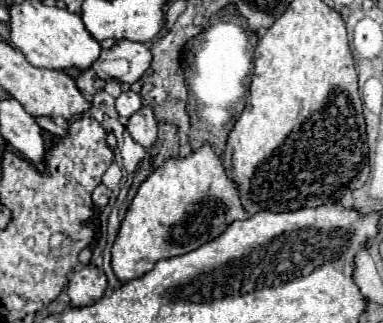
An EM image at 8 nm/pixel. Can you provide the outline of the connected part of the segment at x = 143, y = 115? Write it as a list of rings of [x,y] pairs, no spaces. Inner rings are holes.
[[[141,106],[139,112],[135,112],[131,118],[129,118],[129,124],[127,124],[127,132],[131,134],[131,138],[135,142],[139,142],[145,150],[151,148],[157,140],[157,120],[155,120],[155,114],[149,106]]]

